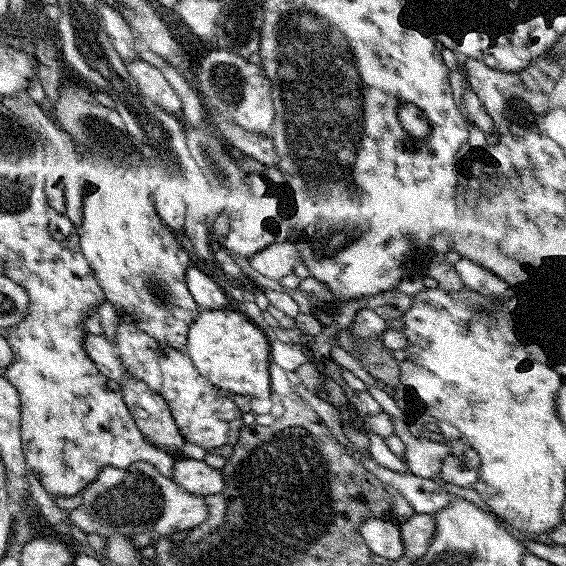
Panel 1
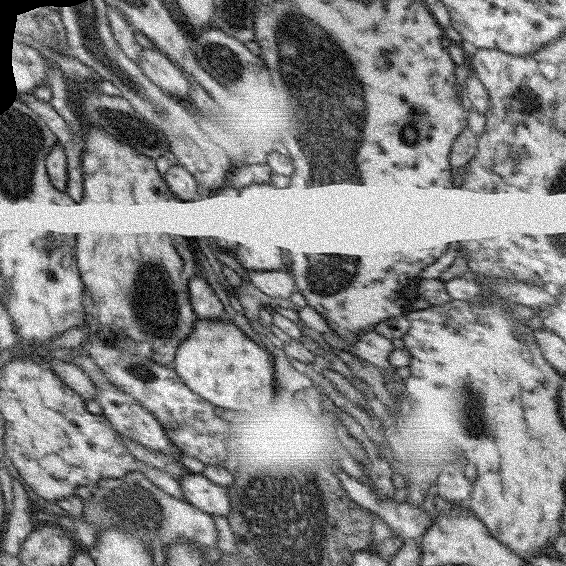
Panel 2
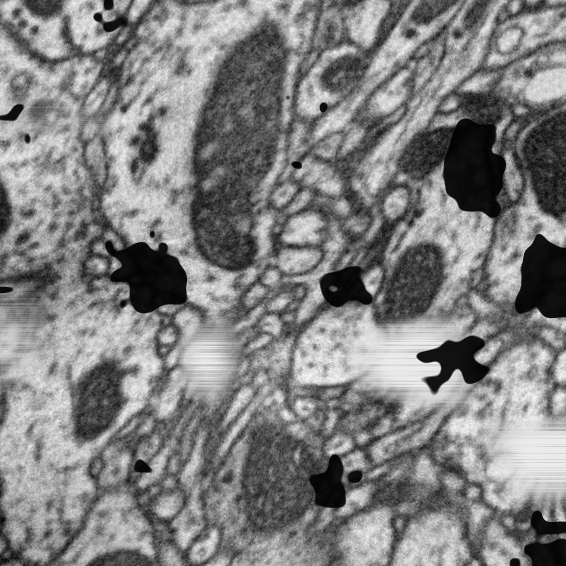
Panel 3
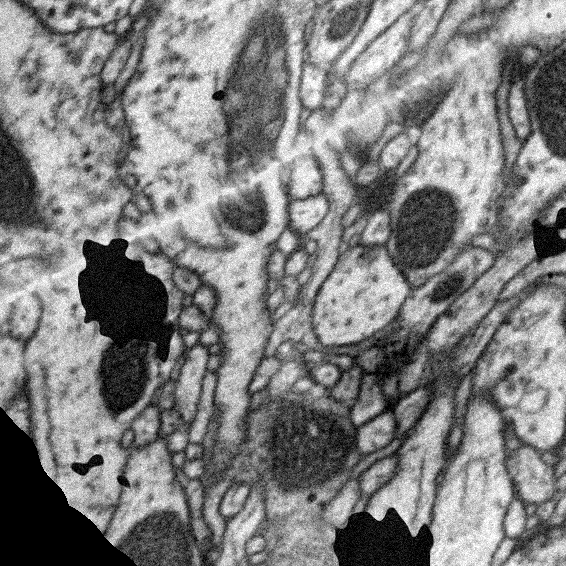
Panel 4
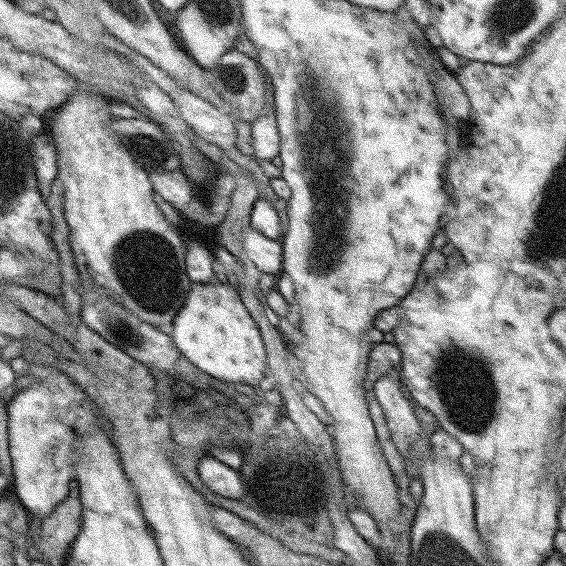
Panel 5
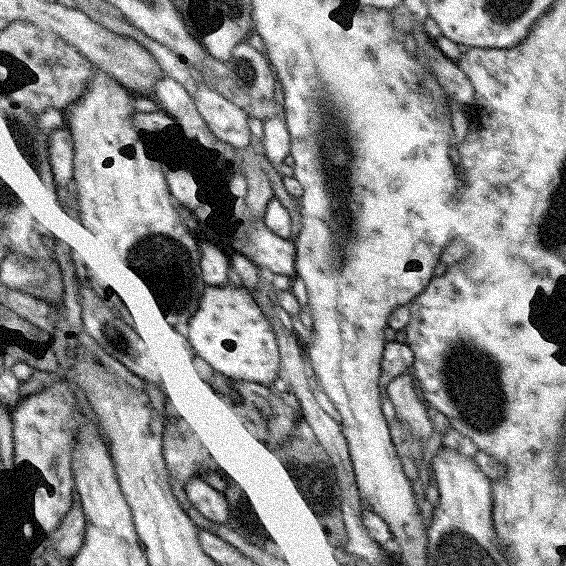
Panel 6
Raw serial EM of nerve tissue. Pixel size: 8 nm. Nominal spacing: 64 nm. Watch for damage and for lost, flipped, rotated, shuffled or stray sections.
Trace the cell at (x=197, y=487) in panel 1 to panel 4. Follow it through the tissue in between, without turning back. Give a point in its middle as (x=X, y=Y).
(x=378, y=433)

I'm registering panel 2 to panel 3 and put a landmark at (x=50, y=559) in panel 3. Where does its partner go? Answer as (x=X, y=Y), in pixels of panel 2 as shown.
(x=516, y=559)

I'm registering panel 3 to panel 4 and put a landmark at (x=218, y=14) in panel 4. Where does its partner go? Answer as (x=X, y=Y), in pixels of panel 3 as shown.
(x=205, y=45)

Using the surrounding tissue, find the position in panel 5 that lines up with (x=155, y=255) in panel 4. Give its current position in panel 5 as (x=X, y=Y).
(x=418, y=291)

